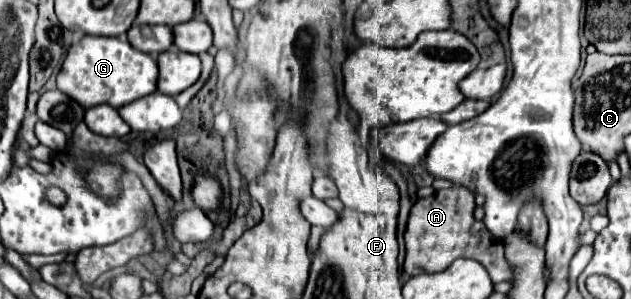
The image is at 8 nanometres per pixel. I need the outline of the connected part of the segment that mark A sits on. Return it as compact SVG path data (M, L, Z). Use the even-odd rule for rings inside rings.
M461 185L453 189L435 191L431 197L425 199L417 199L409 213L409 223L405 231L407 255L403 271L409 277L421 273L437 273L445 271L455 259L467 257L483 263L483 267L489 271L495 283L513 281L515 269L507 263L503 255L503 241L491 235L481 221L475 221L473 209L475 209L475 195ZM491 239L493 239L493 255L491 255Z

